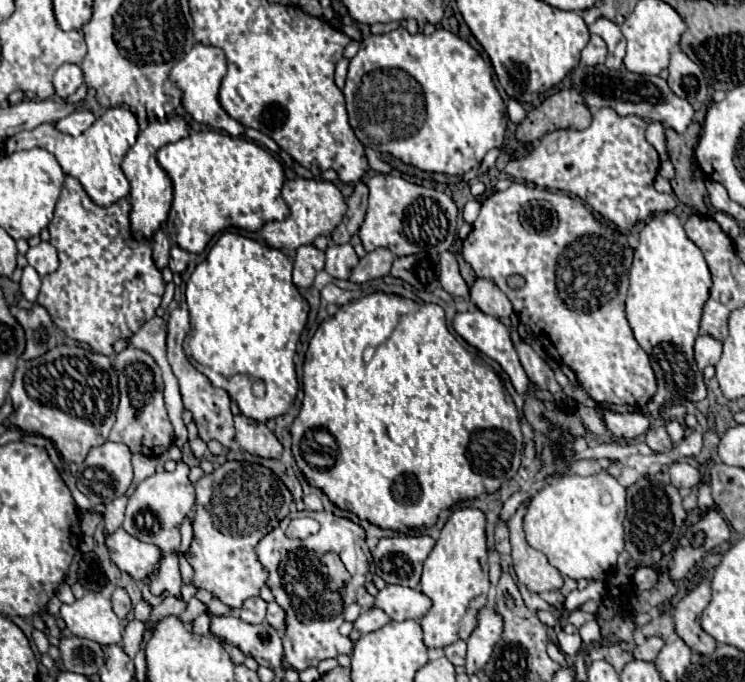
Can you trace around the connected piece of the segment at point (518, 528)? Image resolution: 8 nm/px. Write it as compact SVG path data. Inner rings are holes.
M522 505L516 515L508 521L510 527L510 543L512 543L512 565L520 583L528 587L532 593L558 591L564 585L564 577L556 567L552 567L544 553L532 549L524 539L522 519L526 505Z

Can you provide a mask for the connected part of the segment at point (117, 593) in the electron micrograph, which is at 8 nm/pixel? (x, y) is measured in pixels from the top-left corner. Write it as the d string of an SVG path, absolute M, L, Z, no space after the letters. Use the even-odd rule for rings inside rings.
M116 587L116 589L114 589L114 595L112 595L112 609L116 611L116 615L118 615L120 619L124 619L124 617L130 613L132 601L130 601L126 589L122 589L122 587Z

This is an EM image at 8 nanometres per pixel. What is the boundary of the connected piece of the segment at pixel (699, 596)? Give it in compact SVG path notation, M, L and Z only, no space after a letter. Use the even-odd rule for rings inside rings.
M704 579L696 589L682 597L672 611L676 635L690 647L692 653L710 655L716 649L716 641L700 627L700 615L710 599L710 579Z

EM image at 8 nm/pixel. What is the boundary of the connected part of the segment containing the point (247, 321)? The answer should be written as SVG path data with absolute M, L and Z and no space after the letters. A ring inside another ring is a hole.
M226 231L210 247L206 261L198 263L194 273L190 275L186 283L186 303L192 326L188 337L184 339L186 357L192 363L198 363L220 375L226 381L226 385L230 385L230 381L240 383L240 391L230 397L238 403L242 415L248 415L250 419L262 423L284 415L292 407L292 401L298 391L298 379L292 357L296 353L296 343L300 339L310 311L306 299L298 293L296 285L292 283L292 261L280 249L272 249L240 233ZM256 379L262 379L266 383L266 395L262 399L252 395L252 383Z

